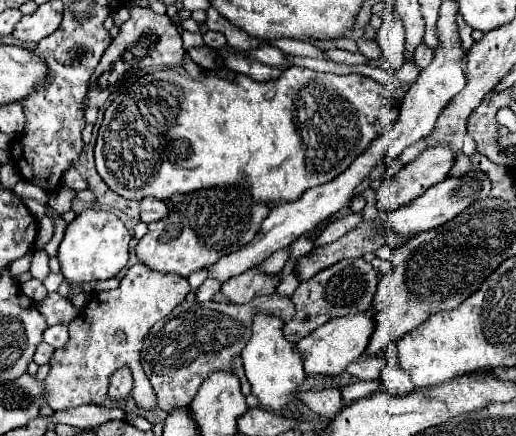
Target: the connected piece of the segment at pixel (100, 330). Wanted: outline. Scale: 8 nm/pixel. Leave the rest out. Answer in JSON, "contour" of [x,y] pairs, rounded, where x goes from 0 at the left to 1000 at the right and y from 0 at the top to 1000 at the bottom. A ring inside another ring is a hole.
{"contour":[[[258,608],[246,617],[246,631],[234,640],[234,654],[227,663],[184,672],[172,686],[169,704],[153,718],[153,727],[134,741],[134,782],[126,787],[126,796],[107,800],[107,810],[99,819],[99,851],[95,851],[95,865],[87,869],[87,911],[91,911],[95,933],[103,943],[126,943],[126,938],[138,938],[149,929],[172,929],[172,924],[200,929],[207,920],[207,883],[211,883],[215,856],[223,846],[246,837],[262,869],[262,888],[258,888],[262,924],[277,938],[300,938],[304,920],[297,906],[297,888],[273,842],[277,778],[308,732],[316,732],[324,718],[331,718],[343,700],[351,700],[359,690],[359,677],[366,672],[366,663],[370,658],[359,635],[304,626],[281,608]]]}

